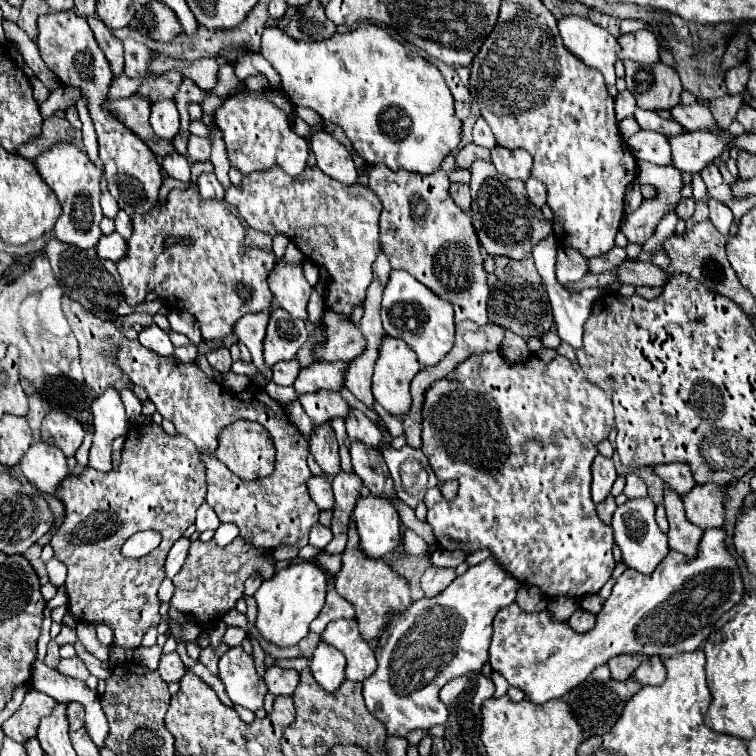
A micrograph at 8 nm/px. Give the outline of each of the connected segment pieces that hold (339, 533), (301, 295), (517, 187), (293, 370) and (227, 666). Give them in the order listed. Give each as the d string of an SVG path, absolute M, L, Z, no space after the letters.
M339 472L333 478L333 492L335 492L335 508L333 508L333 522L331 522L333 540L325 548L331 554L341 554L345 550L347 524L349 524L349 518L351 518L351 512L353 512L361 486L363 486L363 482L355 474Z
M277 262L269 274L269 288L281 308L285 308L293 318L309 322L307 302L311 286L307 284L301 266Z
M477 160L471 166L471 222L479 234L481 246L491 256L507 256L513 260L523 260L531 256L531 246L553 232L551 224L543 218L541 210L527 200L525 184L521 180L511 180L495 170L491 162Z
M287 360L287 362L277 362L273 368L273 382L279 386L291 386L299 374L299 362Z
M241 646L229 648L219 658L219 678L223 680L233 704L239 704L251 712L263 708L267 688L257 676L253 658Z

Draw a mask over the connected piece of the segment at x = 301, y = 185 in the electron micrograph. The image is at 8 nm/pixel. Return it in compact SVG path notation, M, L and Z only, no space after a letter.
M307 166L305 172L297 178L287 176L279 168L265 170L265 172L251 172L243 176L241 186L231 186L225 192L225 200L233 204L239 210L239 216L255 230L265 232L269 236L283 234L291 238L291 242L305 254L307 260L325 266L329 272L329 284L327 284L327 296L325 306L331 312L337 312L341 316L351 316L355 306L363 304L365 290L371 284L371 264L377 258L379 252L379 196L371 192L363 184L341 184L337 180L331 180L329 176L323 176L319 168Z

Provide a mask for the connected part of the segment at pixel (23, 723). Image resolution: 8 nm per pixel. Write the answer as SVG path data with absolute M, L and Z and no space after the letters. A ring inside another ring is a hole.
M29 690L21 708L7 718L7 722L3 724L3 732L13 738L19 744L25 744L29 738L37 736L37 728L43 716L51 714L51 708L55 708L57 700L39 692L39 690Z

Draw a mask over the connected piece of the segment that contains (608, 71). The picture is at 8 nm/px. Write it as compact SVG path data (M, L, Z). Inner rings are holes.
M567 14L559 22L559 32L569 52L581 58L587 66L597 68L605 76L605 82L609 86L615 84L619 44L609 30L593 24L589 18Z

